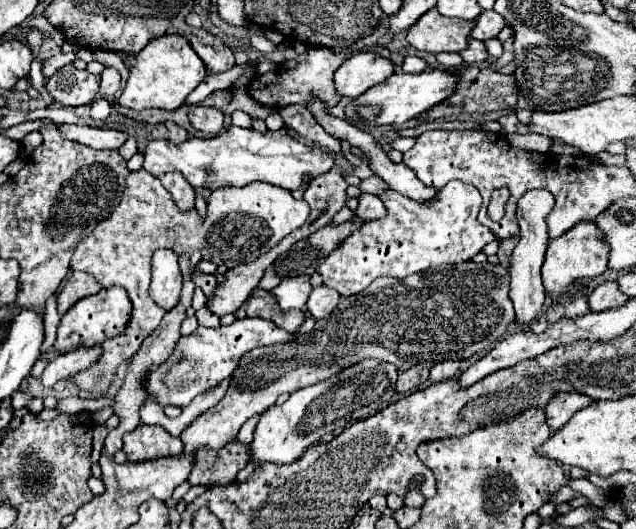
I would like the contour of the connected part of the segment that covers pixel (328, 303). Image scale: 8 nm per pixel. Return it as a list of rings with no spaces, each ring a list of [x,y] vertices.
[[[322,284],[322,286],[316,286],[316,288],[312,290],[306,308],[308,308],[308,312],[318,320],[318,318],[328,316],[328,314],[336,308],[338,300],[340,300],[340,294],[338,294],[334,288]]]

